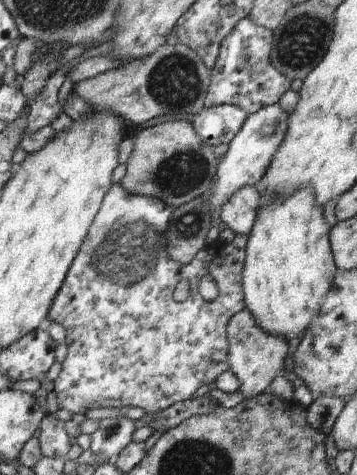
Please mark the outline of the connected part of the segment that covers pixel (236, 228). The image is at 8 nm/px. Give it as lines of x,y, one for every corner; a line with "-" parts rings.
253,186
239,188
237,192
231,194
231,198
225,204
221,204
221,212
217,218
221,222
225,222
225,226
233,234
249,236
249,230
253,226
259,202
261,202
261,194
255,192

